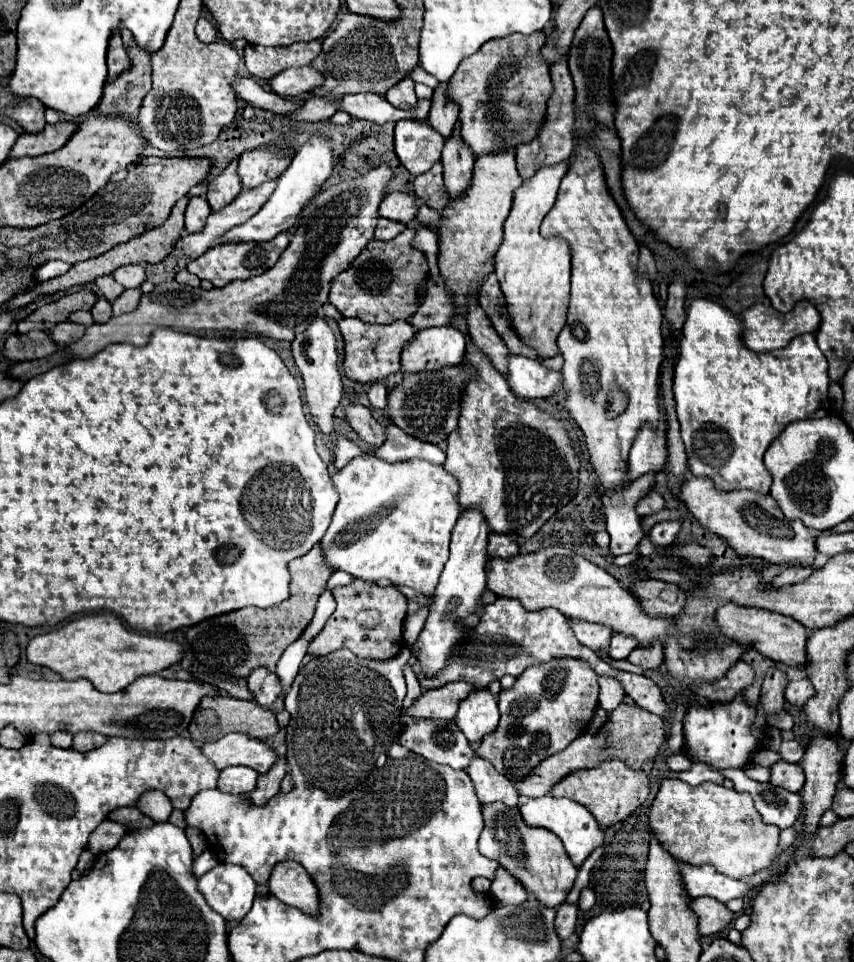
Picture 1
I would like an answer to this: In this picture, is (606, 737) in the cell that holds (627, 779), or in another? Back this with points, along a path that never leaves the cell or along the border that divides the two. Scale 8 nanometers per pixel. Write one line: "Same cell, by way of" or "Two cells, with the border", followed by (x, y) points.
Two cells, with the border (550, 795), (555, 784), (558, 784), (563, 778), (579, 770), (596, 768), (599, 764), (606, 761), (620, 760), (629, 768), (644, 771)

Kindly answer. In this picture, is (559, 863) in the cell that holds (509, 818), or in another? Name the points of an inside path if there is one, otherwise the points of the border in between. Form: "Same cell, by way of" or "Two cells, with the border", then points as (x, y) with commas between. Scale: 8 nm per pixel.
Same cell, by way of (523, 829)

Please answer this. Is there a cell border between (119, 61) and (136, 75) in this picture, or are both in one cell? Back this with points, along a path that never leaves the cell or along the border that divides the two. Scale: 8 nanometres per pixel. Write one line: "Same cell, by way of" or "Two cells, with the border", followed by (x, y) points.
Two cells, with the border (107, 83), (114, 82), (123, 72), (129, 70), (130, 58), (128, 55), (128, 51)

